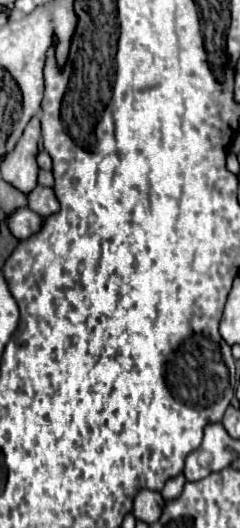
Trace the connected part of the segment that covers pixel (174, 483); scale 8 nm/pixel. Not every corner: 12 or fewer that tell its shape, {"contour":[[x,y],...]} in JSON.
{"contour":[[183,474],[167,480],[161,491],[166,501],[181,494]]}

